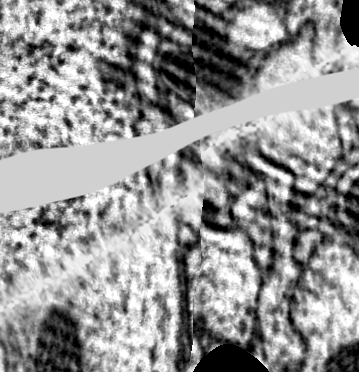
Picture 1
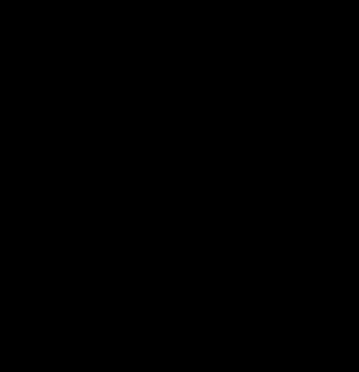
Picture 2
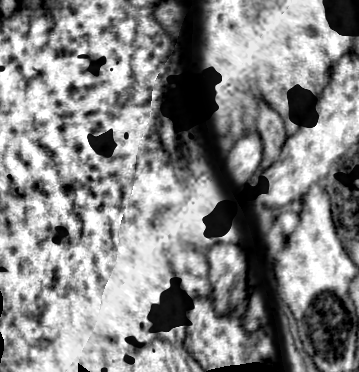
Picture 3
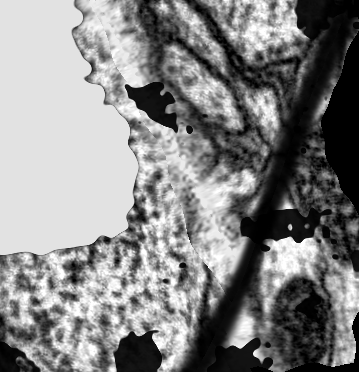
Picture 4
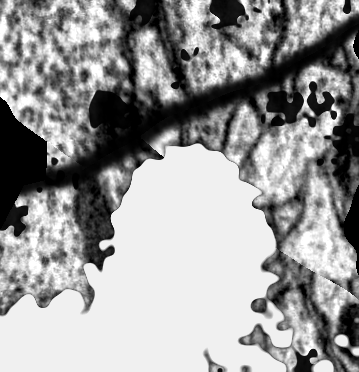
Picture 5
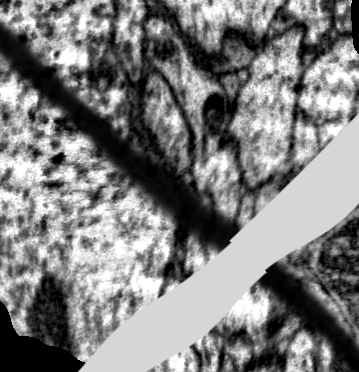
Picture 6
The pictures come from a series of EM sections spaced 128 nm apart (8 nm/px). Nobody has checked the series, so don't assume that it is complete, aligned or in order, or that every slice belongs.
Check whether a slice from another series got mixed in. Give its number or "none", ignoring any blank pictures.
none

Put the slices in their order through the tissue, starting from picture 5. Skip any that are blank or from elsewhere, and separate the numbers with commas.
5, 3, 4, 6, 1

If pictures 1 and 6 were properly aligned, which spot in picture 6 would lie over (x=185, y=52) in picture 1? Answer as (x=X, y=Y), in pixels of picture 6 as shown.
(x=175, y=35)

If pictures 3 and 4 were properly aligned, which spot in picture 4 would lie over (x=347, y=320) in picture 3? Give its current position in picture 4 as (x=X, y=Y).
(x=325, y=302)

